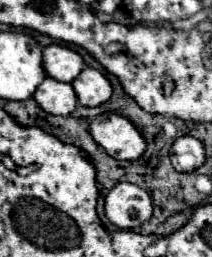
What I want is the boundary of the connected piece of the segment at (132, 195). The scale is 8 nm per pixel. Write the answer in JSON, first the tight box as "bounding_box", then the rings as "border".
{"bounding_box":[105,182,153,230],"border":[[[117,182],[105,196],[105,216],[123,230],[135,230],[153,214],[151,196],[131,182]]]}

